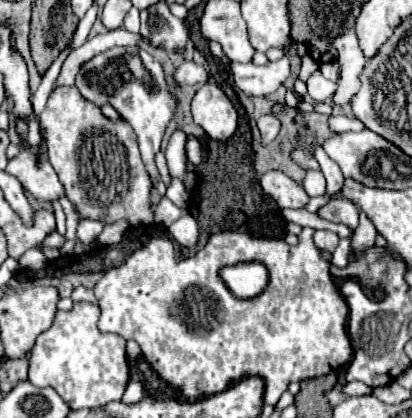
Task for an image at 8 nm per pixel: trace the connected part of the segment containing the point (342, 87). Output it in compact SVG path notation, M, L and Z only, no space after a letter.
M354 28L332 38L330 44L338 50L338 62L340 62L340 82L338 82L338 90L334 94L334 102L338 106L344 106L356 94L356 88L360 88L358 76L366 64L366 56L360 48Z

